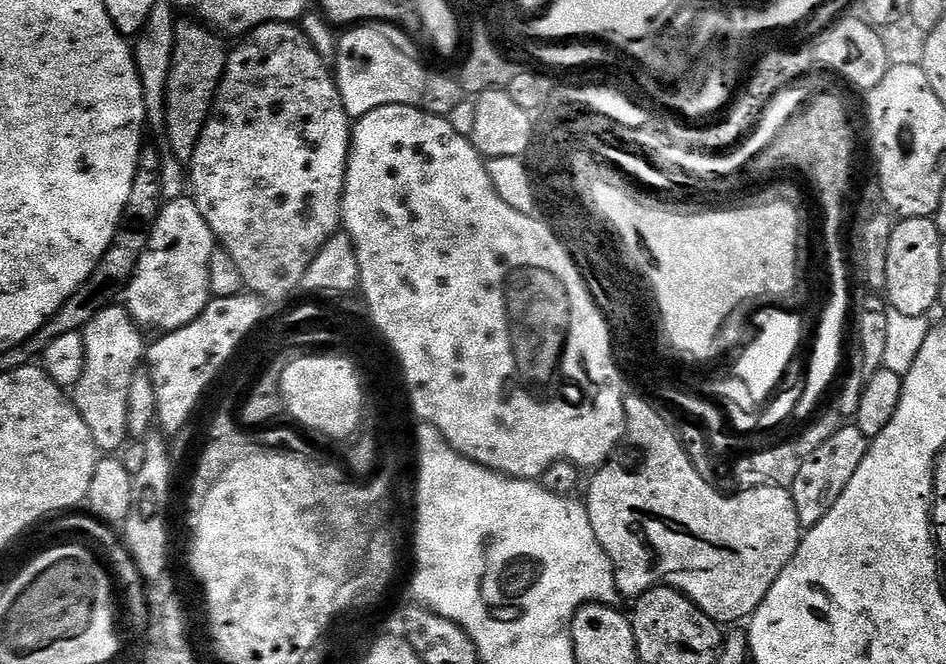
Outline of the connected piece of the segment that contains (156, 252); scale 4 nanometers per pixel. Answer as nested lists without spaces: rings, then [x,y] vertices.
[[[183,196],[170,200],[161,207],[159,216],[155,220],[150,242],[147,243],[147,248],[143,252],[142,258],[139,259],[131,282],[124,291],[126,300],[127,296],[129,300],[126,304],[128,314],[141,329],[160,328],[156,330],[161,333],[173,332],[194,322],[200,309],[206,307],[210,299],[209,260],[215,247],[213,231],[210,230],[210,226],[207,225],[201,211],[198,210],[196,201],[191,197]]]

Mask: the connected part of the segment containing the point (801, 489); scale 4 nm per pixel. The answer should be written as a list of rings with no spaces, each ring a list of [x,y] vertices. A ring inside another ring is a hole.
[[[848,422],[840,427],[836,434],[830,434],[830,438],[826,439],[814,454],[801,459],[798,475],[795,476],[790,489],[794,498],[794,510],[798,510],[801,529],[818,526],[818,522],[822,522],[822,518],[826,518],[826,514],[834,510],[834,502],[842,498],[842,490],[850,486],[850,478],[854,478],[858,466],[862,466],[862,458],[866,458],[869,443],[869,437],[864,436],[855,423]]]

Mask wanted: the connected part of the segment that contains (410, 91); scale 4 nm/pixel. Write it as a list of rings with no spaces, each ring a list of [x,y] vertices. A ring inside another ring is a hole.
[[[352,26],[343,37],[339,37],[336,46],[336,57],[334,59],[334,79],[340,97],[344,103],[346,114],[350,118],[359,118],[370,114],[370,110],[378,110],[378,106],[414,106],[424,112],[433,112],[435,116],[448,117],[450,110],[458,106],[462,99],[462,89],[459,79],[448,76],[435,76],[432,72],[427,72],[418,61],[412,56],[407,56],[390,37],[376,26]]]

